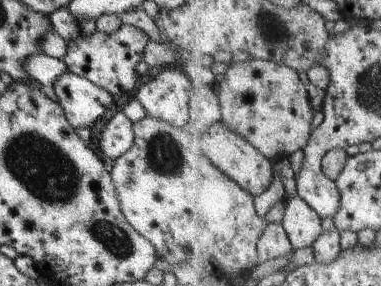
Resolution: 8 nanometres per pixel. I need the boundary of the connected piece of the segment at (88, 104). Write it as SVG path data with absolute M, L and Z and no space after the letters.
M64 72L53 82L56 102L60 104L66 121L75 129L92 127L92 123L112 103L112 95L72 72Z

